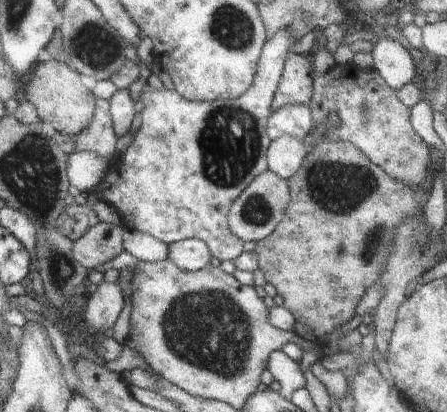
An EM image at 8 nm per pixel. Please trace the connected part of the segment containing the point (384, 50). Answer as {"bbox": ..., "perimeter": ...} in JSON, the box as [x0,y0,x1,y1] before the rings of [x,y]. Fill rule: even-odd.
{"bbox":[372,38,416,90],"perimeter":[[[388,38],[378,40],[374,45],[372,57],[374,59],[373,69],[377,70],[389,84],[389,87],[394,90],[401,89],[401,87],[411,83],[411,80],[415,78],[416,68],[411,59],[411,54],[397,41]]]}

